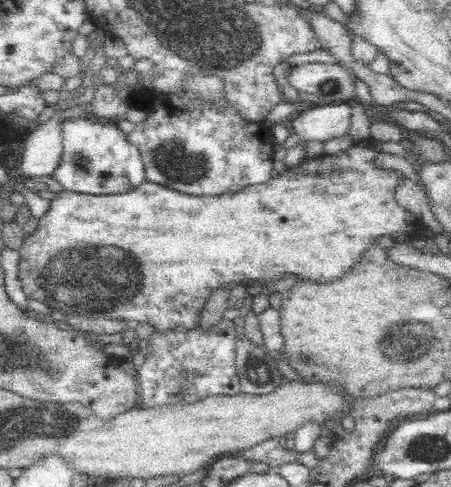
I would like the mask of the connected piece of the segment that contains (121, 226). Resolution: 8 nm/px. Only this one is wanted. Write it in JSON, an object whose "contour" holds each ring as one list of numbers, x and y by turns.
{"contour":[[374,137,360,139,351,147,336,153,335,155,322,154,320,156,309,158,298,164,288,167,282,174,274,175,264,184,256,184,251,187,242,188,240,192,224,193,223,195,214,196,192,196,185,195,180,191,166,188,165,186,144,182,138,188,124,194,92,196,78,194,72,191,61,191,50,201,50,208,40,218,36,230,27,236,18,252,21,261,18,264,19,278,22,280,26,296,36,298,39,302,48,305,51,308,58,308,65,314,87,317,104,317,137,320,140,323,154,323,155,332,181,332,194,330,204,308,206,301,216,288,227,288,231,290,234,286,242,284,254,284,254,282,272,283,282,280,284,276,292,276,300,281,306,281,314,284,326,284,340,280,342,276,348,275,354,268,360,264,364,252,368,248,376,247,378,240,382,236,392,236,392,234,408,234,413,239,412,244,416,241,423,243,426,238,426,224,424,219,417,217,407,208,400,206,396,202,394,192,398,188,398,182,404,180,406,175,402,171,394,169,382,169,376,166,376,158,382,154,382,146]]}

